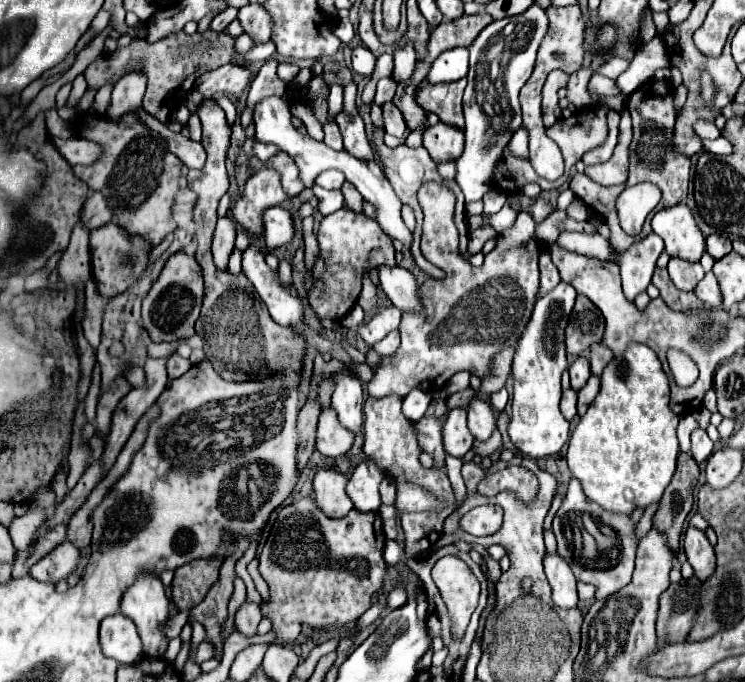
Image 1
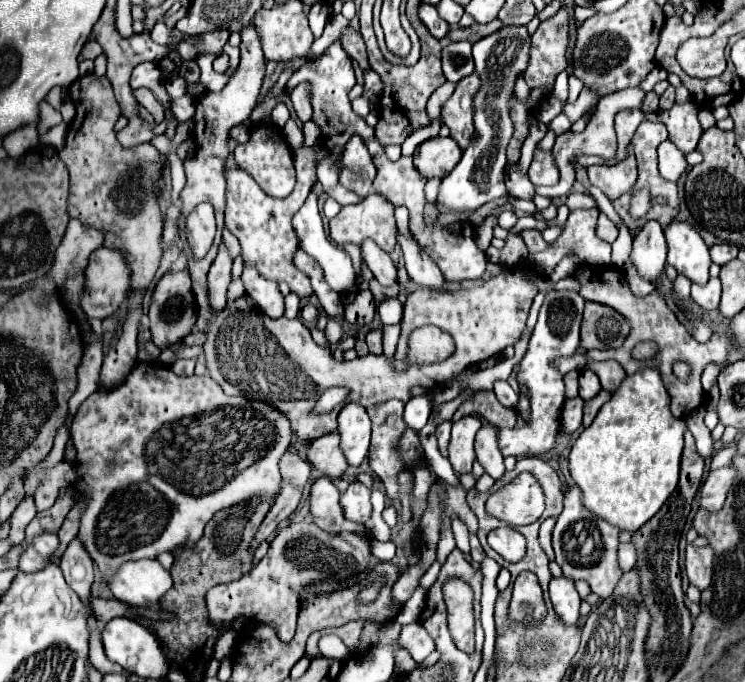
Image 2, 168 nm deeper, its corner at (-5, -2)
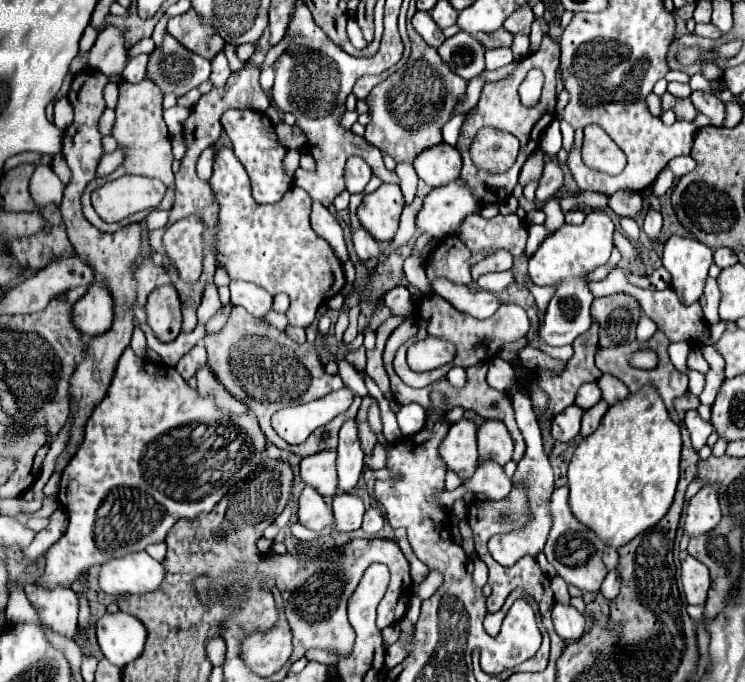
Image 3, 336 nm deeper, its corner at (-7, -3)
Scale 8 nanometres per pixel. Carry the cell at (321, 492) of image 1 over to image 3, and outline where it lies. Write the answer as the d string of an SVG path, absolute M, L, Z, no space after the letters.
M305 486L299 496L297 522L317 532L325 526L333 526L333 510L323 502L323 496L315 492L311 486Z

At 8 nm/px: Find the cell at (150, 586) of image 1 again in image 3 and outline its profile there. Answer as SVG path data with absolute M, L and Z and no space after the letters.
M133 552L129 556L113 558L113 560L105 562L101 566L101 572L99 572L99 586L101 586L103 592L115 594L115 596L121 596L125 592L129 592L129 594L145 594L145 592L157 590L163 576L165 576L165 570L163 570L161 562L153 560L147 552Z

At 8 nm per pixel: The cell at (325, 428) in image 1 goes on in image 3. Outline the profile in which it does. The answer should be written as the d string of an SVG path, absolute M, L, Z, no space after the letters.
M323 450L301 460L301 482L321 492L321 496L335 496L337 472L335 472L335 450Z

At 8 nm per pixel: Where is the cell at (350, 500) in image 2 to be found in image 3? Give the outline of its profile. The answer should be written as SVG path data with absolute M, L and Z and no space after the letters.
M337 494L333 498L333 516L337 532L353 532L361 528L365 514L363 500L353 494Z

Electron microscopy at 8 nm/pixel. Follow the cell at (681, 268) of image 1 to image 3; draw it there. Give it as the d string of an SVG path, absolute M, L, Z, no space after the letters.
M631 286L627 292L639 300L643 312L671 342L701 342L705 332L705 318L699 302L683 306L671 288L653 292Z

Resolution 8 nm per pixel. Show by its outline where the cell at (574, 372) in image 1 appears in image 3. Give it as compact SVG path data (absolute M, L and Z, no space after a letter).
M589 382L589 384L583 384L583 386L579 388L575 404L577 404L579 408L583 408L583 410L589 410L589 408L595 406L599 400L601 400L601 390L599 390L599 386L597 386L595 382Z

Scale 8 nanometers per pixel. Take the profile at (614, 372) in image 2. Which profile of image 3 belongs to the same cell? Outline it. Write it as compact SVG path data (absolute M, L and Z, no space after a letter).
M603 374L601 380L597 382L599 388L601 388L601 394L603 394L603 400L611 406L611 404L617 404L621 400L625 400L629 396L629 390L625 388L625 384L621 380L617 380L615 376L611 374Z

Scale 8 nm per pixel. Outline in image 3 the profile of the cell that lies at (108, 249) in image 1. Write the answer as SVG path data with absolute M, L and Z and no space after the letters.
M91 284L87 294L73 304L73 326L81 336L99 336L111 328L113 300L105 284Z

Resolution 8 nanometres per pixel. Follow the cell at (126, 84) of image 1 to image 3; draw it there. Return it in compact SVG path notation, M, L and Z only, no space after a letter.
M139 54L135 58L131 58L123 70L123 78L127 82L141 82L145 78L145 64L147 64L147 54Z

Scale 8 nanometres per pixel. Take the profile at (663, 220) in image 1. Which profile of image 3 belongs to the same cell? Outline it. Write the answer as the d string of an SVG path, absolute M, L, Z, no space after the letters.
M671 236L663 248L663 266L671 274L671 288L689 306L703 294L707 270L713 264L713 250L693 238Z

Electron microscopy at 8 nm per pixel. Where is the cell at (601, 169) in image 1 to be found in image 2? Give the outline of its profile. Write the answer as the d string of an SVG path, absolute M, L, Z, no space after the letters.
M633 143L627 147L627 159L617 165L593 165L587 169L589 181L599 187L609 199L617 199L619 195L633 189L637 181L637 163L633 153Z

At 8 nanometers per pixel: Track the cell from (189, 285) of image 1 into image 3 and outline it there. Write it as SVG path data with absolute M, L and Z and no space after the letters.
M171 284L155 288L147 298L147 324L159 342L173 342L181 332L181 302Z

